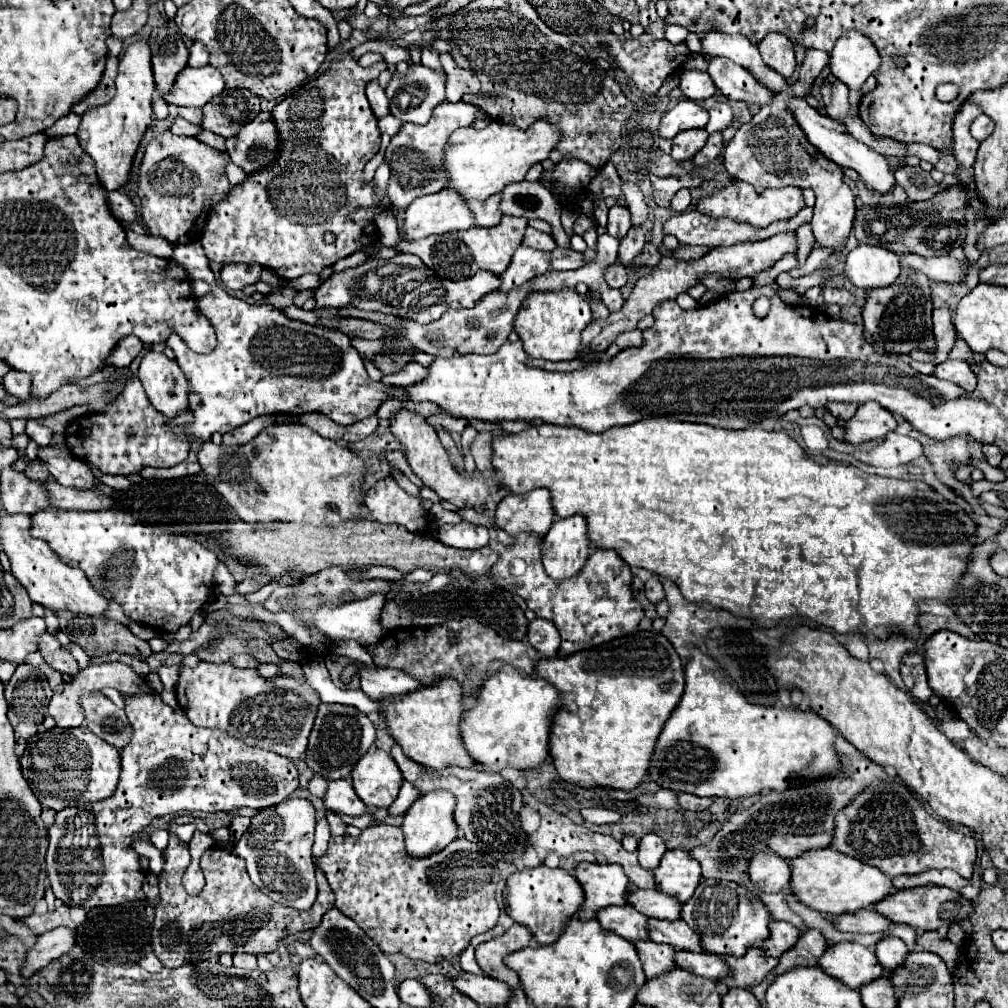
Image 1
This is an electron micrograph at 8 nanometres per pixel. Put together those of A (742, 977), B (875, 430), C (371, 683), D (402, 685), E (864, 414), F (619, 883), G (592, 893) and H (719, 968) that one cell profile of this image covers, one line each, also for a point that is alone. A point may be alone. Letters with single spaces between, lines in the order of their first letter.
A
B E
C D
F G
H

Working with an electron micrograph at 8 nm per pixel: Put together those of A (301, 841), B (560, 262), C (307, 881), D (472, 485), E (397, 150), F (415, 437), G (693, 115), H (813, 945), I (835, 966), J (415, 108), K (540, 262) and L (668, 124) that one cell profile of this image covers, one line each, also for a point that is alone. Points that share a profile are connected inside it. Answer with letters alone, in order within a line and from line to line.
A C
B
D F
E
G L
H
I
J
K

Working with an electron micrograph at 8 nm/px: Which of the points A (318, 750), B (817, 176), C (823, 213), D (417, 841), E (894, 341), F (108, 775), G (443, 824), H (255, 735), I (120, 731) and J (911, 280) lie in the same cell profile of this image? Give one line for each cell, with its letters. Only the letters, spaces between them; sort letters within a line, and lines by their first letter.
A
B C
D G
E J
F
H
I

